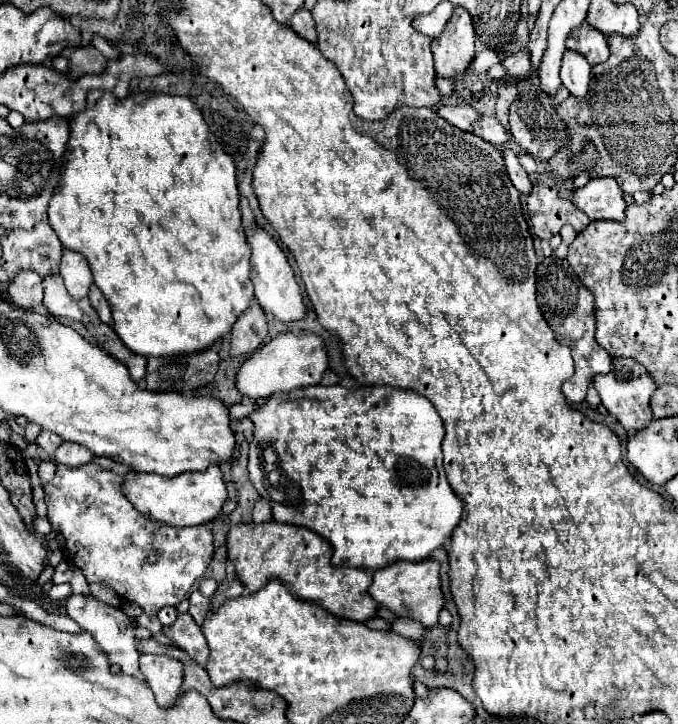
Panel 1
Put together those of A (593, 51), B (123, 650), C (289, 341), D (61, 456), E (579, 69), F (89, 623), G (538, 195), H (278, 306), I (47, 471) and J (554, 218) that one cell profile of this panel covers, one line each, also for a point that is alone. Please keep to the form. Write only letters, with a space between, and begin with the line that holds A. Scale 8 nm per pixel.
A
B F
C
D
E
G J
H
I

